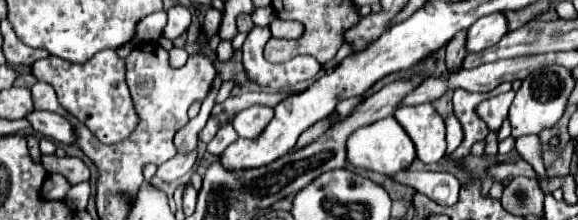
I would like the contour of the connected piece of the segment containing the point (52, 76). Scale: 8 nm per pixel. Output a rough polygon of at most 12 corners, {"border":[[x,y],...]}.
{"border":[[117,50],[31,64],[103,144],[139,124]]}

